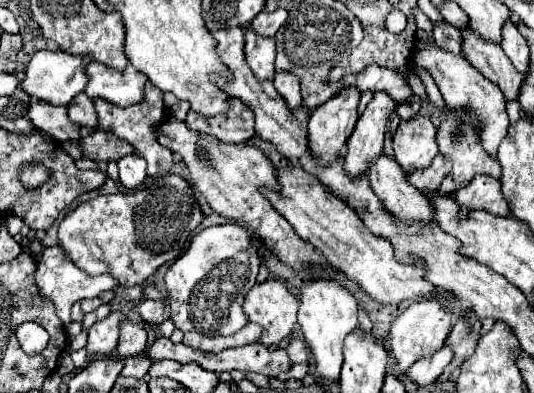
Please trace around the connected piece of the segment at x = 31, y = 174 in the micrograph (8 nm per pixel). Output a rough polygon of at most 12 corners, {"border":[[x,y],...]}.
{"border":[[39,162],[23,164],[19,180],[35,190],[49,180],[49,170]]}

